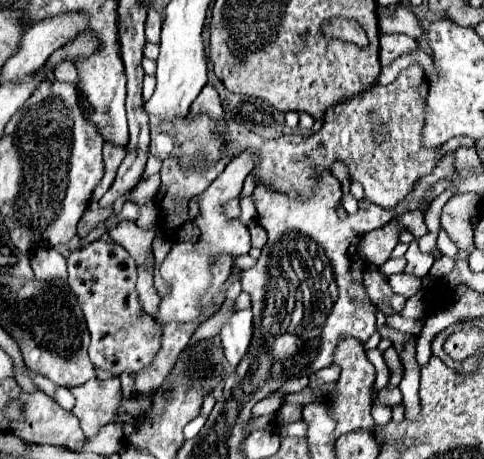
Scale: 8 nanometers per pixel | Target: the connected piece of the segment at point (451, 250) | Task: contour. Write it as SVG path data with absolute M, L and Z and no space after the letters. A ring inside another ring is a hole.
M440 230L440 236L438 236L438 248L442 250L442 254L446 254L446 256L450 256L450 258L454 258L454 256L458 254L456 244L450 240L450 236L448 236L444 230Z

